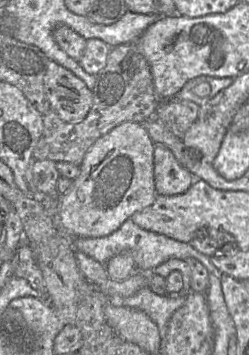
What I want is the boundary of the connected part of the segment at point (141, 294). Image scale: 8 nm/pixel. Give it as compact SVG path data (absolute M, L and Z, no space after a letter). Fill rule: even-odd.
M143 287L129 297L106 296L107 302L117 307L130 307L143 311L157 325L161 339L165 336L172 314L180 308L186 299L182 296L160 296Z

